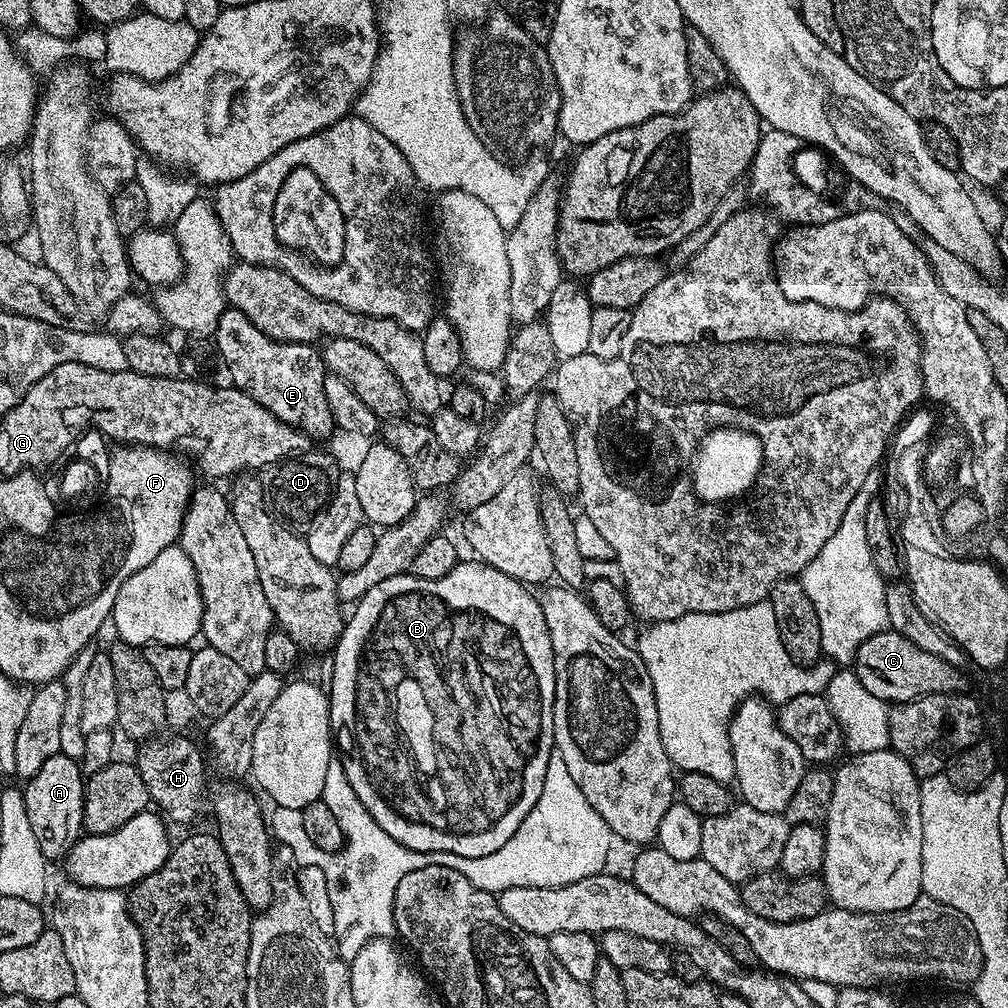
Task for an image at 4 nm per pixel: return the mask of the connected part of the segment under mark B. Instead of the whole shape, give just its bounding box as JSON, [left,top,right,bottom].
[328,562,554,858]

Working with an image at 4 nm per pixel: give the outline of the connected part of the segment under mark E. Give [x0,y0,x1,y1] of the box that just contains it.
[214,306,334,438]

